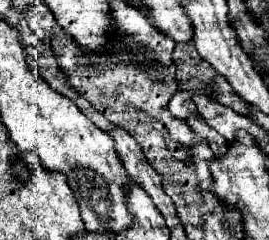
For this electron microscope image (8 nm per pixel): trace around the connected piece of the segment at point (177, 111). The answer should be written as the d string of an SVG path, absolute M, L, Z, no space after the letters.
M178 92L172 100L170 100L170 114L174 118L180 118L180 120L186 120L188 114L196 112L197 108L192 102L192 96L194 92Z

